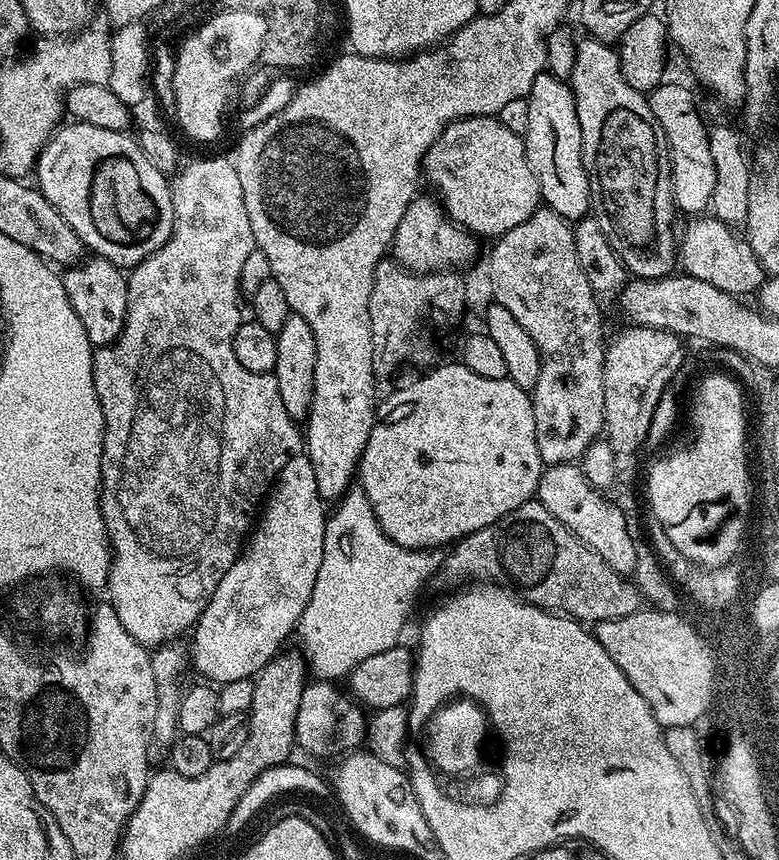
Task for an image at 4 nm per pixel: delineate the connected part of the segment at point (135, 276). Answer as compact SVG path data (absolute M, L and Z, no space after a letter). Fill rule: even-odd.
M231 159L192 160L183 165L171 177L172 201L174 202L174 226L170 238L158 251L127 273L128 309L126 322L119 338L104 348L96 348L92 354L94 390L100 399L104 415L104 449L100 459L100 509L112 550L112 569L108 571L107 599L118 616L118 622L126 628L126 634L144 648L155 650L167 645L195 625L204 613L204 607L214 594L222 574L234 566L269 495L276 483L276 475L286 466L291 456L302 448L302 428L290 418L286 406L282 406L282 394L278 394L275 375L251 373L235 357L235 332L242 321L240 315L240 275L242 264L251 251L257 249L254 230L250 230L250 214L246 214L246 202L242 198L242 182L238 182L238 170Z

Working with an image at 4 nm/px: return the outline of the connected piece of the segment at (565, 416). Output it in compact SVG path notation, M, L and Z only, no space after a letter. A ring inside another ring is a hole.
M541 206L526 222L514 226L506 235L495 241L488 256L488 284L492 287L491 299L506 306L514 318L518 318L526 334L534 338L534 346L540 351L542 370L538 370L538 382L530 389L534 410L534 434L538 442L538 454L545 465L574 464L586 454L591 444L597 443L604 432L604 350L606 335L600 321L601 301L593 292L582 266L578 266L574 246L574 228L553 208Z

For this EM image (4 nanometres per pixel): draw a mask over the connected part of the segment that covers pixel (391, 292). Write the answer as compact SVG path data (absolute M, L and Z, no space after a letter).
M392 258L378 262L374 270L374 286L370 290L370 322L374 358L381 373L392 372L407 360L431 358L432 344L419 332L420 323L429 316L440 324L448 324L463 314L468 292L460 275L456 270L417 274L409 272Z

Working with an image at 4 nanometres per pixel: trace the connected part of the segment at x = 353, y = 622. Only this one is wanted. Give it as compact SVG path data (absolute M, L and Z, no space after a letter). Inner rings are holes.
M353 486L348 489L344 499L335 505L336 513L327 517L324 525L324 553L322 554L322 566L318 566L318 578L314 582L314 590L312 591L312 600L306 606L306 610L302 614L298 625L298 637L300 636L300 644L302 655L306 661L307 667L310 669L313 677L339 681L341 678L347 677L349 672L354 670L354 666L358 666L358 662L362 662L362 658L370 658L370 654L382 654L382 650L390 650L394 645L401 643L400 635L404 632L404 623L407 622L408 616L411 614L414 604L418 598L418 594L425 584L426 580L434 573L439 573L444 565L445 551L441 548L403 548L398 546L398 542L394 542L384 531L378 526L378 518L372 509L372 503L366 498L363 488Z

